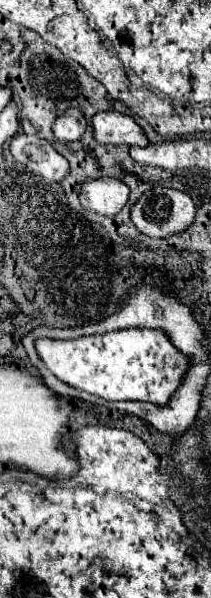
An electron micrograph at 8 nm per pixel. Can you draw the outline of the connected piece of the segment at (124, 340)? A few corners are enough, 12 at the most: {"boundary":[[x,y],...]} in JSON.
{"boundary":[[163,330],[37,338],[45,366],[105,400],[167,406],[189,358]]}

